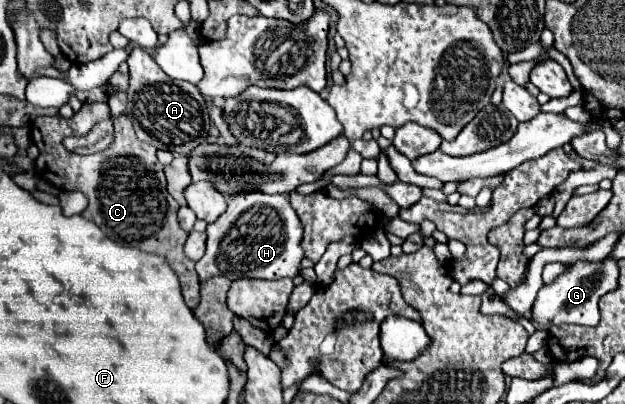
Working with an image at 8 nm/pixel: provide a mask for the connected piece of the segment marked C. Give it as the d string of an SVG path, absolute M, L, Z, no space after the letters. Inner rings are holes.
M105 102L83 104L71 120L37 116L31 124L31 136L39 148L39 158L35 160L35 170L39 172L39 176L57 188L83 192L89 200L89 206L83 210L83 216L95 222L117 244L137 246L145 252L163 256L173 268L173 272L179 276L185 304L193 310L199 304L201 284L195 272L195 262L191 262L183 254L187 232L183 232L177 224L179 204L167 192L163 164L157 160L157 148L137 140L129 116L113 116L109 104ZM101 120L111 120L115 126L115 142L107 150L81 156L69 152L61 144L65 136L87 134L87 128Z

